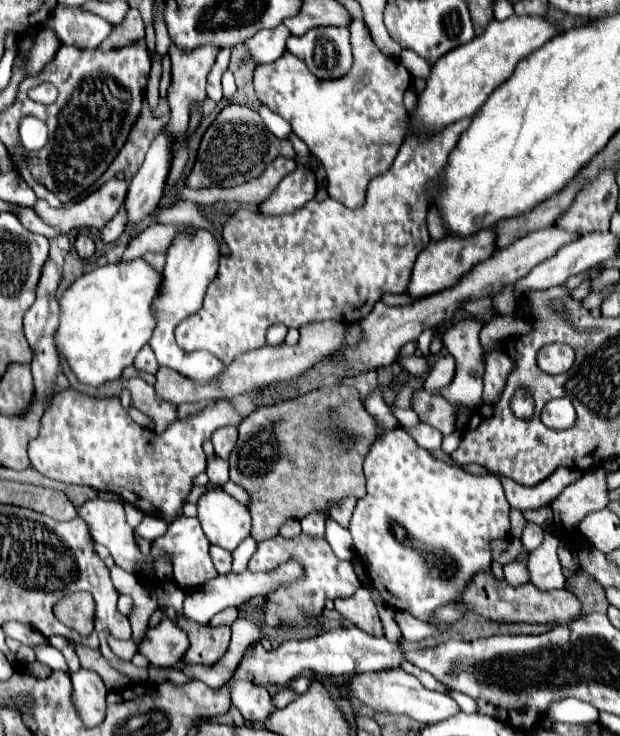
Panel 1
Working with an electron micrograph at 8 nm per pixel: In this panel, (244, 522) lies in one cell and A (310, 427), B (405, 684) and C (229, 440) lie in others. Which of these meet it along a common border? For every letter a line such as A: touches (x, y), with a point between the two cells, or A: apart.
A: touches (251, 518)
B: apart
C: apart

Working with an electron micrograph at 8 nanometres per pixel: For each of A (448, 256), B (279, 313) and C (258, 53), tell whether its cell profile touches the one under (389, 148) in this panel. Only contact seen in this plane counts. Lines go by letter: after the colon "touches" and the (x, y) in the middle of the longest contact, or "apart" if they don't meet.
A: apart
B: touches (369, 181)
C: touches (271, 61)

